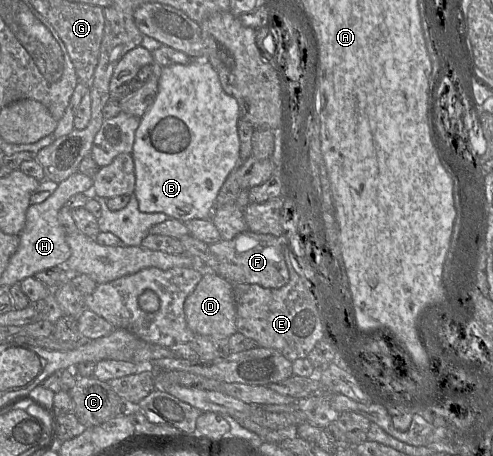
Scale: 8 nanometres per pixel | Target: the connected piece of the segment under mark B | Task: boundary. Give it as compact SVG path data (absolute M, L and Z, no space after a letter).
M191 60L188 64L160 68L157 95L140 119L132 151L136 178L134 194L140 211L164 213L182 222L211 218L221 186L241 162L239 118L236 99L225 93L217 72L208 61Z

